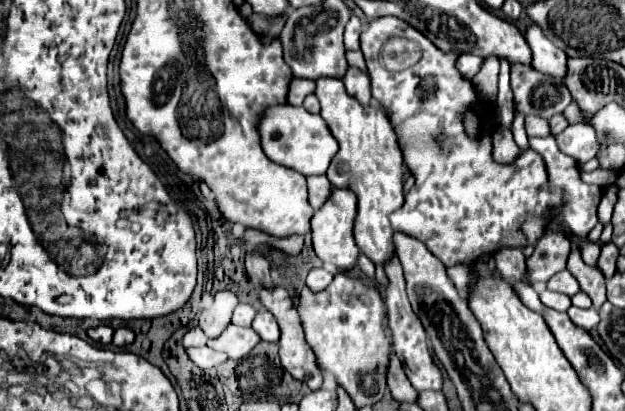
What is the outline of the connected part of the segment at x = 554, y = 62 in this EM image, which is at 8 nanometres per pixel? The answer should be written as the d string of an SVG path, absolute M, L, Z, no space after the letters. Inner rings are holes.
M529 24L525 30L525 40L531 48L531 66L543 74L551 74L553 78L563 78L567 72L567 54L553 46L553 42L543 34L537 24Z

